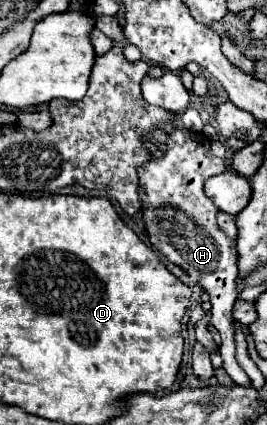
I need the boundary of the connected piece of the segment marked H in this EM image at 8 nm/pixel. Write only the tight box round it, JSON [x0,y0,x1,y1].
[138,129,250,385]

